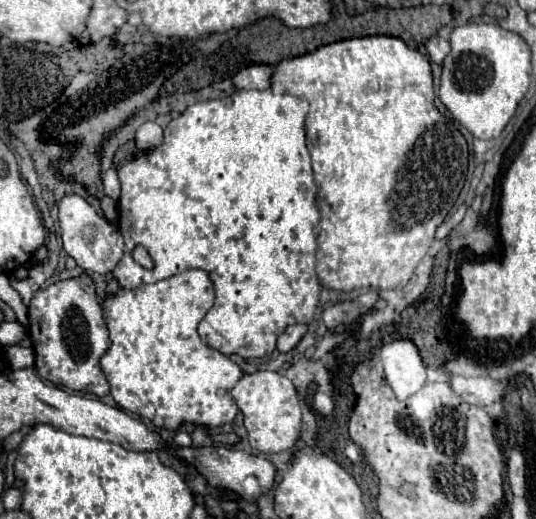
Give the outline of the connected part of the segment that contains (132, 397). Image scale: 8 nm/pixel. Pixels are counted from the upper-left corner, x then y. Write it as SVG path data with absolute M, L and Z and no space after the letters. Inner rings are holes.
M188 269L164 281L142 285L136 289L120 289L118 293L108 295L102 301L104 323L110 333L110 349L102 355L100 367L112 391L100 400L110 406L117 406L118 403L122 409L142 419L150 419L156 427L164 427L157 430L169 447L173 444L173 432L170 431L178 431L182 423L220 427L224 423L234 421L238 413L238 405L230 395L230 389L242 379L244 371L230 357L208 347L198 335L198 323L204 319L212 305L214 283L202 269Z

